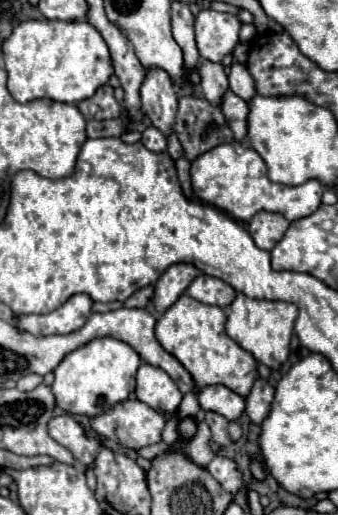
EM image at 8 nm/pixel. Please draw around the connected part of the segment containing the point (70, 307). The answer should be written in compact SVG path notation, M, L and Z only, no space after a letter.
M73 295L59 309L49 315L17 315L17 329L21 333L33 335L65 335L81 329L91 315L91 297L89 295Z

